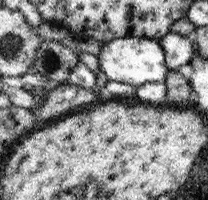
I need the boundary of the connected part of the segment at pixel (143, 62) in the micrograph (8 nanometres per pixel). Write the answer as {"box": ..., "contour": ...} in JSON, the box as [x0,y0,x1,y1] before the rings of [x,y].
{"box":[99,37,170,87],"contour":[[[147,37],[119,38],[101,45],[99,67],[110,81],[120,81],[138,87],[145,83],[160,83],[167,79],[170,67],[166,62],[166,54],[159,40]]]}

